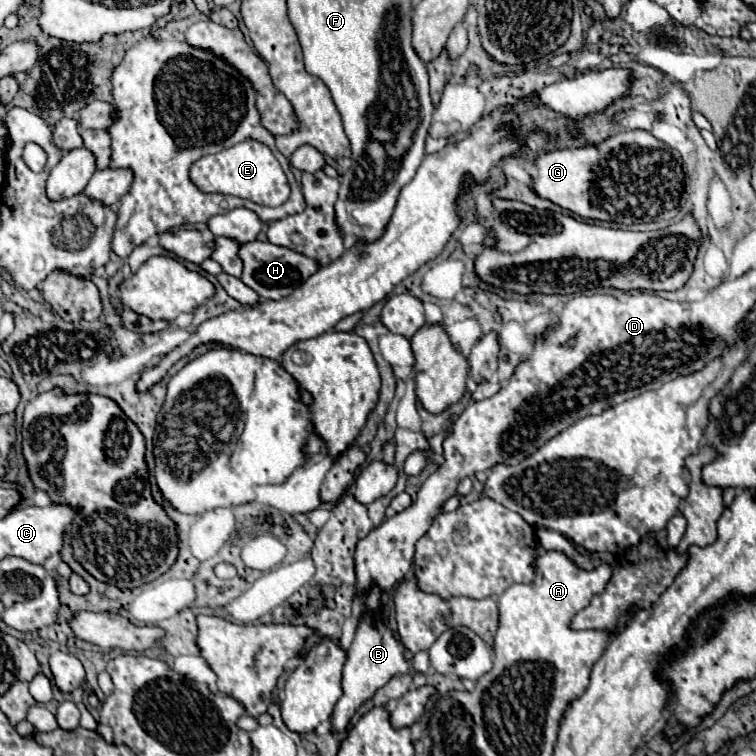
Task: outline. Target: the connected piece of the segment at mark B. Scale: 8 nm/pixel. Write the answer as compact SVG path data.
M376 587L366 595L364 605L366 605L366 613L362 615L362 619L358 623L356 637L352 641L352 647L348 651L348 659L346 659L344 669L342 669L342 691L344 691L344 695L338 699L334 713L332 713L332 719L330 719L332 721L332 733L346 731L350 719L354 717L354 713L358 711L358 707L364 701L372 699L374 693L380 687L384 687L396 673L408 673L410 671L408 661L404 659L404 645L392 637L392 631L386 625L372 621L374 609L380 607L380 591Z

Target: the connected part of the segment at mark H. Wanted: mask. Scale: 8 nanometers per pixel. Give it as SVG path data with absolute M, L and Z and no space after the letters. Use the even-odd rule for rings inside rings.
M258 239L242 245L240 251L238 251L238 257L244 263L242 277L240 277L242 283L246 283L250 289L254 289L264 299L282 299L282 297L290 295L312 273L318 271L316 261L312 261L312 259L308 259L308 257L292 251L292 249L278 247L278 245L272 245L268 241L258 241Z

